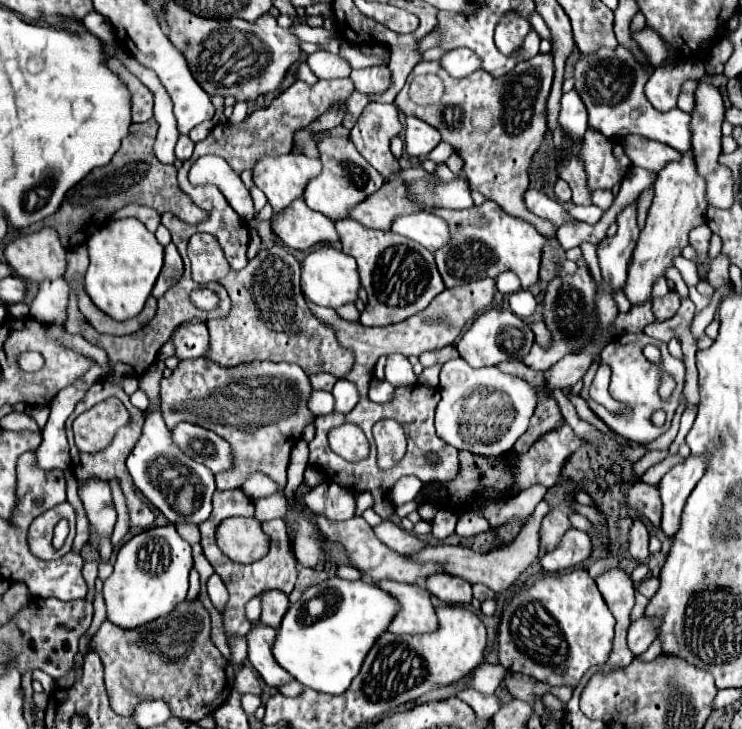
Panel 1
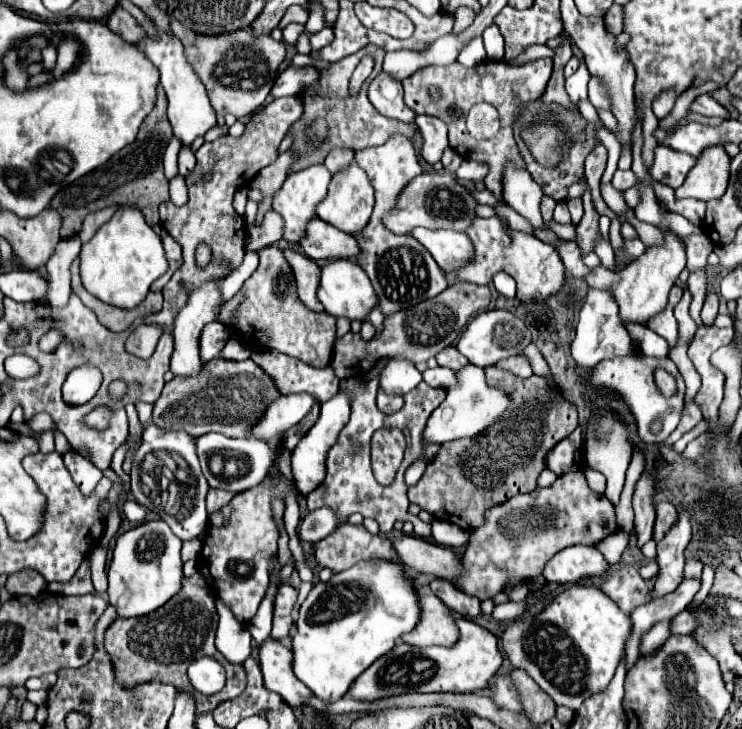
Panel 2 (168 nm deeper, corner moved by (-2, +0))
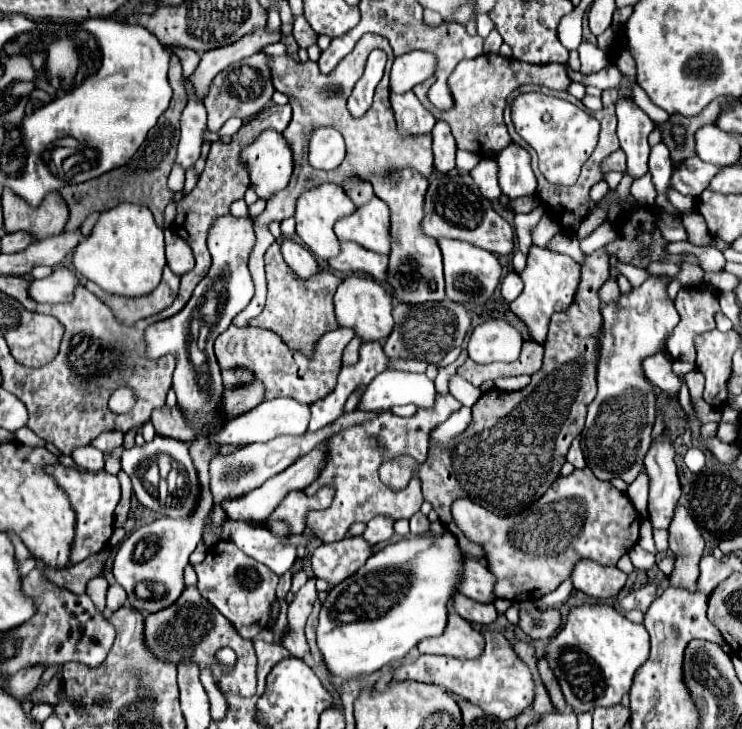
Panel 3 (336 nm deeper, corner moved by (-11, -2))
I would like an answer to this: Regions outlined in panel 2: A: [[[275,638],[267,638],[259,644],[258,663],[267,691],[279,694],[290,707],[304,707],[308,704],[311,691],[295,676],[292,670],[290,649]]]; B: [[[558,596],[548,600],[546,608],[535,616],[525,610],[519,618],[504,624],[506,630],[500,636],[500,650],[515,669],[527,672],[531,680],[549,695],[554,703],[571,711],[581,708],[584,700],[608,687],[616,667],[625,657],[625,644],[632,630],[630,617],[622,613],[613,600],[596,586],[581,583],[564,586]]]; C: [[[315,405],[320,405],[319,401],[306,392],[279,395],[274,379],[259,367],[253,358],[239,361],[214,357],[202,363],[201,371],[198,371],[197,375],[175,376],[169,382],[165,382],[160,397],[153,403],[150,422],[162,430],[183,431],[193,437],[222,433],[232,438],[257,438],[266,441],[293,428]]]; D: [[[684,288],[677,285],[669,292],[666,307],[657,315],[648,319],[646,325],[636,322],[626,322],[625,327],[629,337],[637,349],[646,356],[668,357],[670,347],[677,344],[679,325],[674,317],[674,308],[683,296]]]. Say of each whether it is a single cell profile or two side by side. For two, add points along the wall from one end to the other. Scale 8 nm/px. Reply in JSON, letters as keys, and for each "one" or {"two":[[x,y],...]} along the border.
{"A":"one","B":"one","C":{"two":[[279,395],[253,426],[252,433],[256,437]]},"D":{"two":[[644,325],[658,333],[670,346]]}}

